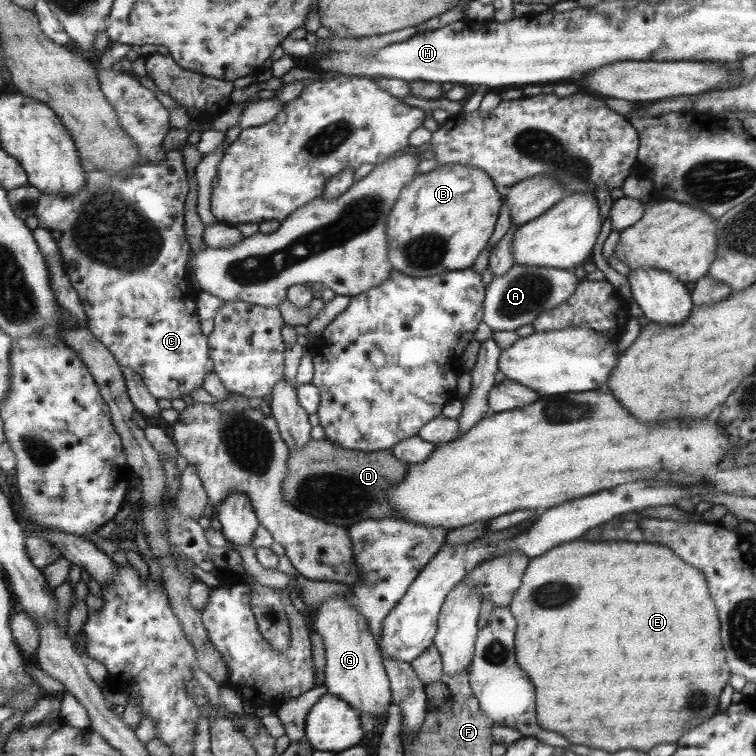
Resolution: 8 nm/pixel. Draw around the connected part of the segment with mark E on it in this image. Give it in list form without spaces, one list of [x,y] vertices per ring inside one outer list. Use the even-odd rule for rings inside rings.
[[[584,540],[561,543],[541,556],[532,558],[527,564],[520,588],[508,608],[517,620],[514,632],[514,656],[519,660],[519,668],[531,676],[535,684],[535,712],[539,712],[539,724],[543,728],[567,736],[571,744],[583,744],[599,748],[605,752],[617,750],[639,750],[649,752],[653,746],[663,742],[675,742],[679,736],[687,734],[691,728],[710,719],[711,712],[717,710],[717,698],[727,684],[725,649],[719,642],[721,625],[718,620],[718,608],[714,604],[706,584],[705,575],[697,568],[687,566],[686,561],[671,552],[669,548],[655,544],[629,544],[629,542],[586,542]]]

